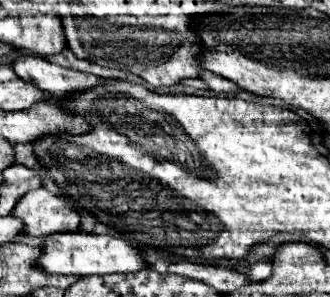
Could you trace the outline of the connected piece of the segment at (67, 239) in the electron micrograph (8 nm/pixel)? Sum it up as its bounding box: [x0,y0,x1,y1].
[39,233,147,275]

